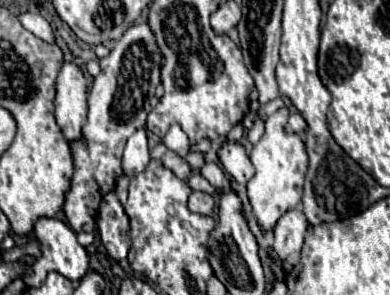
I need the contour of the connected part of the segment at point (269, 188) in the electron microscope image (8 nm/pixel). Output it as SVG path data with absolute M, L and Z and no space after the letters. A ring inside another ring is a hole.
M282 107L266 119L264 135L250 153L250 161L256 173L248 181L248 199L264 231L274 229L276 219L280 219L284 211L298 207L302 201L302 187L304 187L304 177L308 169L308 153L306 153L304 141L296 133L286 133L286 123L288 123L288 109Z

